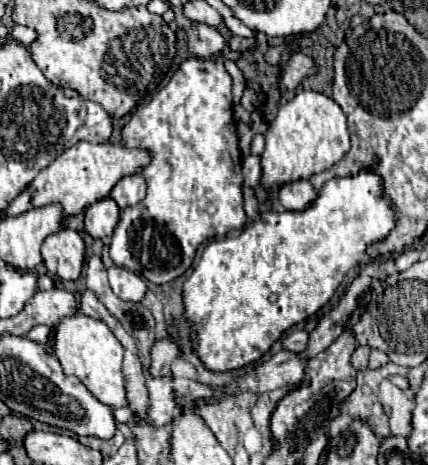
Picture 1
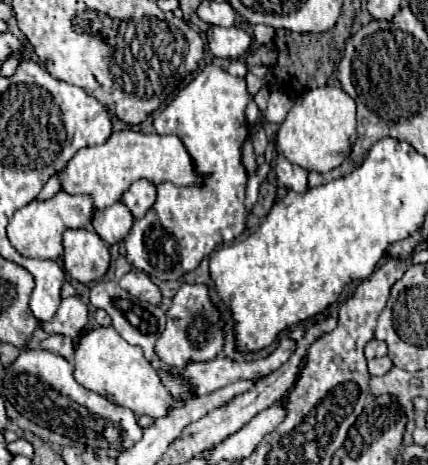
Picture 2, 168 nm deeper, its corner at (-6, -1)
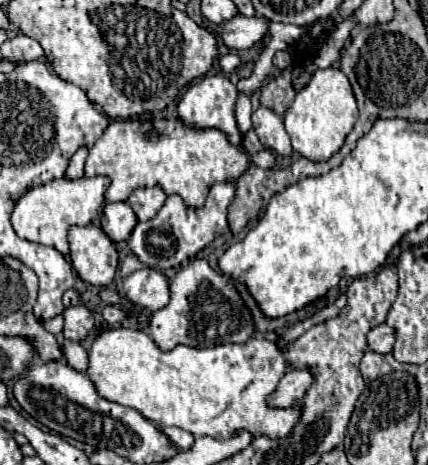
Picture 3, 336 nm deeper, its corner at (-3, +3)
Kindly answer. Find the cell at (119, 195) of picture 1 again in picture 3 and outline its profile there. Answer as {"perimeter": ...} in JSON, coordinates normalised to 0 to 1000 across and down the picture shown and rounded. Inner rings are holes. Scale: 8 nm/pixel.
{"perimeter":[[[357,400],[357,404],[311,409],[297,434],[301,434],[301,443],[311,447],[311,456],[320,460],[325,473],[348,473],[381,443],[386,426],[390,426],[390,417],[371,400]]]}

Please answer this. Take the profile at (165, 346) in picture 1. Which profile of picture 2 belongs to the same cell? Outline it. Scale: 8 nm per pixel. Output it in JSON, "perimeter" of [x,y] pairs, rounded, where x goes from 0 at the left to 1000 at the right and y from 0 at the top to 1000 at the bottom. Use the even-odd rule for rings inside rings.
{"perimeter":[[[425,611],[388,671],[388,705],[364,735],[364,761],[397,791],[425,791],[444,774],[495,774],[523,748],[523,688],[491,645],[481,611]]]}

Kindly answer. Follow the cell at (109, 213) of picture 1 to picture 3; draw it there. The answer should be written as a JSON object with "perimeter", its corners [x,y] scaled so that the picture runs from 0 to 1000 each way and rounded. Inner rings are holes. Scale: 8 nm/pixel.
{"perimeter":[[[269,434],[269,439],[250,439],[241,447],[236,495],[264,520],[297,516],[315,482],[320,482],[320,465],[311,460],[311,452],[306,452],[306,443],[297,434]]]}

